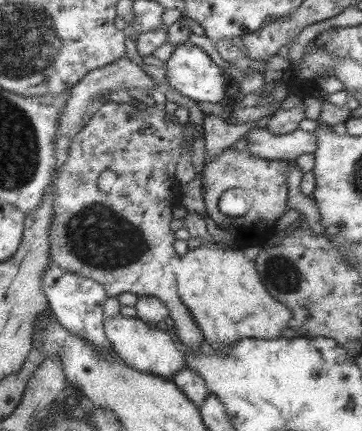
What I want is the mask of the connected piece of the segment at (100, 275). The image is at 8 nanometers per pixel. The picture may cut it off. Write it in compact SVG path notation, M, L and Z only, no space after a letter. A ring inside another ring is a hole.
M106 101L94 115L90 117L86 126L82 130L78 131L70 140L68 144L68 150L66 150L65 159L61 164L58 165L58 173L54 173L55 180L51 181L53 187L51 192L53 192L54 200L52 200L52 218L50 219L50 226L48 229L48 250L49 250L49 260L54 265L59 266L62 270L66 272L80 275L84 278L94 279L94 282L100 283L100 286L103 286L103 289L108 294L108 297L118 297L123 292L131 292L136 296L155 296L160 299L160 302L163 302L165 305L168 305L168 316L173 320L174 332L173 337L178 341L178 345L181 348L190 350L190 352L196 352L200 354L200 346L205 344L203 340L203 335L200 334L199 327L195 325L194 318L191 317L191 314L188 312L186 306L183 305L183 301L178 295L177 286L175 283L176 274L175 269L178 266L178 256L174 254L172 250L172 242L174 242L174 234L172 230L168 228L170 226L170 212L172 212L172 190L176 188L176 178L174 178L174 166L176 166L176 160L180 158L180 148L182 148L182 140L188 138L188 148L190 149L195 137L193 136L194 132L197 132L196 128L193 125L180 125L178 122L176 124L168 124L164 120L164 112L160 114L158 108L149 108L146 106L144 111L138 111L132 104L115 104L114 102ZM103 170L112 170L116 172L118 176L124 178L124 186L114 190L113 192L108 192L108 194L102 194L98 188L96 188L96 178L98 174Z

